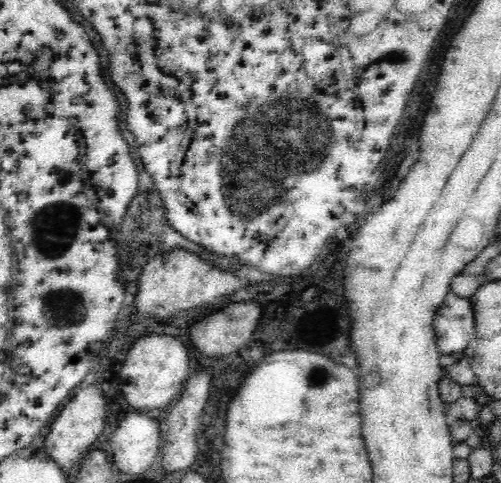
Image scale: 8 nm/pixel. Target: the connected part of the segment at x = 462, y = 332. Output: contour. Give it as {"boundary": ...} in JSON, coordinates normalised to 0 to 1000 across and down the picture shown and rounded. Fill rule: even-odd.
{"boundary":[[[898,602],[864,660],[878,733],[926,727],[950,698],[946,644],[938,621]]]}

